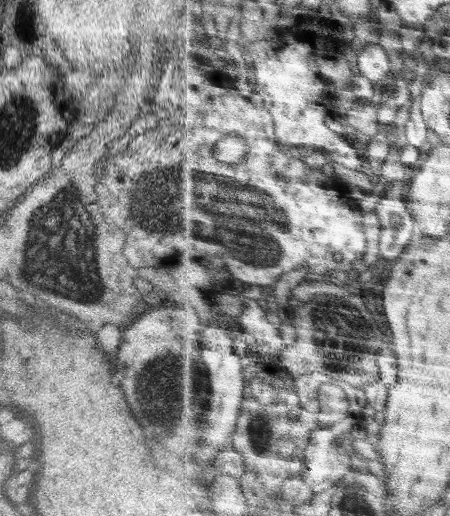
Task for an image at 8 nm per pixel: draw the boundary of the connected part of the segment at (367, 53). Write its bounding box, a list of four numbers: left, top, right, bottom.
[357,44,393,84]

